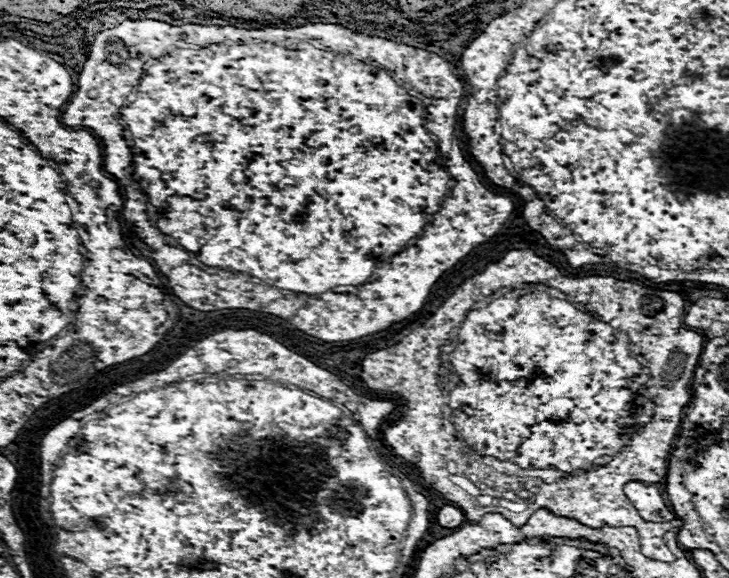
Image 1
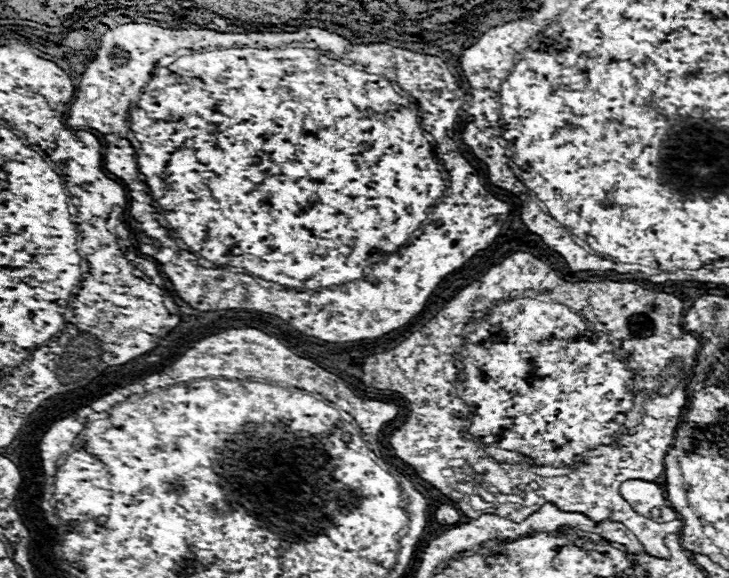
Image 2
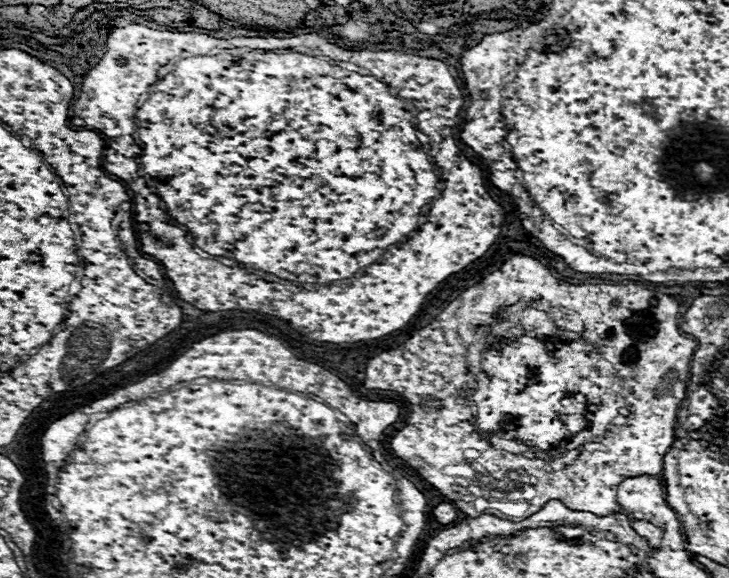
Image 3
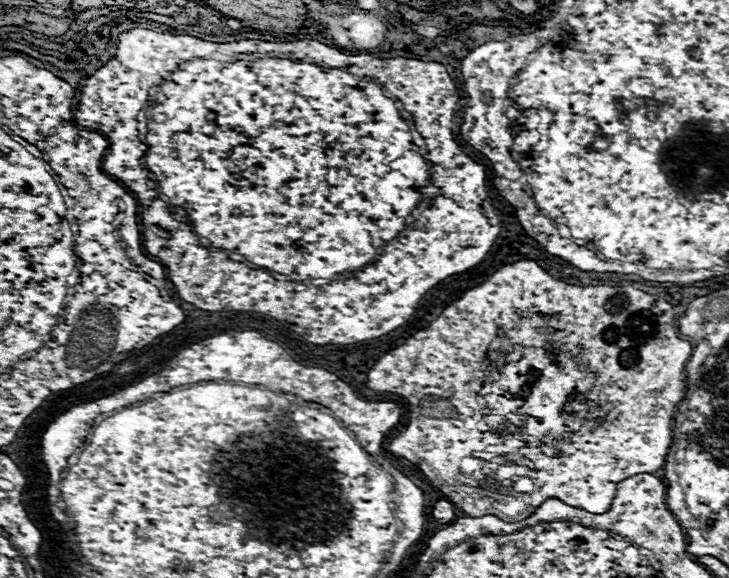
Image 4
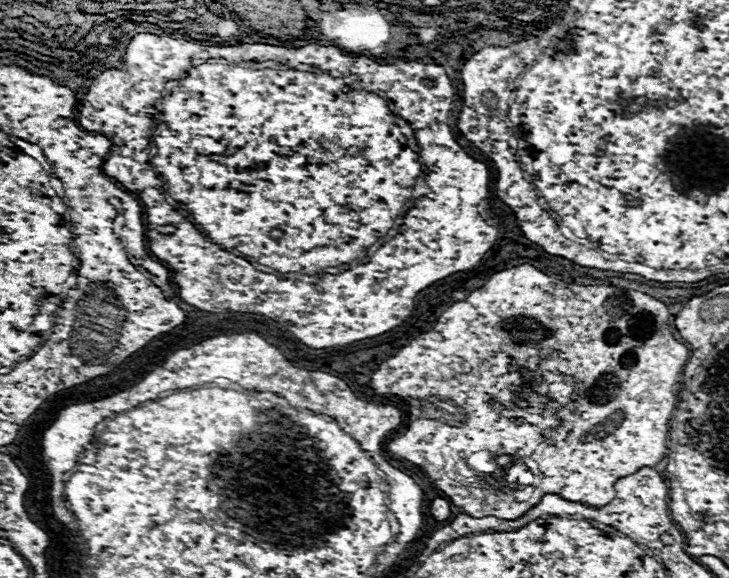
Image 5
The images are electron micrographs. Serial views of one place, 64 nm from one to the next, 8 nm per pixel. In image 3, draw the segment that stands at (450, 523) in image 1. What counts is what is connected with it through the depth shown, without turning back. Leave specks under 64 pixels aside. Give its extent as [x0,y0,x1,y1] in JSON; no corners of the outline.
[432,502,456,524]

